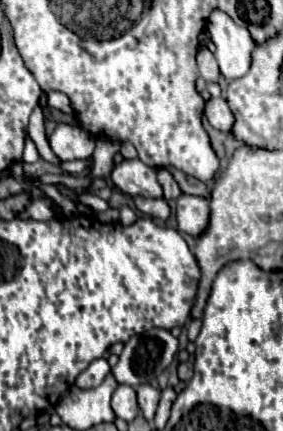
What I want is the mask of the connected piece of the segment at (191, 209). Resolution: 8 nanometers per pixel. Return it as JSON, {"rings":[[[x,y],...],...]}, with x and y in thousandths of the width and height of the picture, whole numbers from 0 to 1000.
{"rings":[[[640,450],[625,459],[625,515],[640,538],[682,552],[710,548],[739,520],[739,464]]]}

